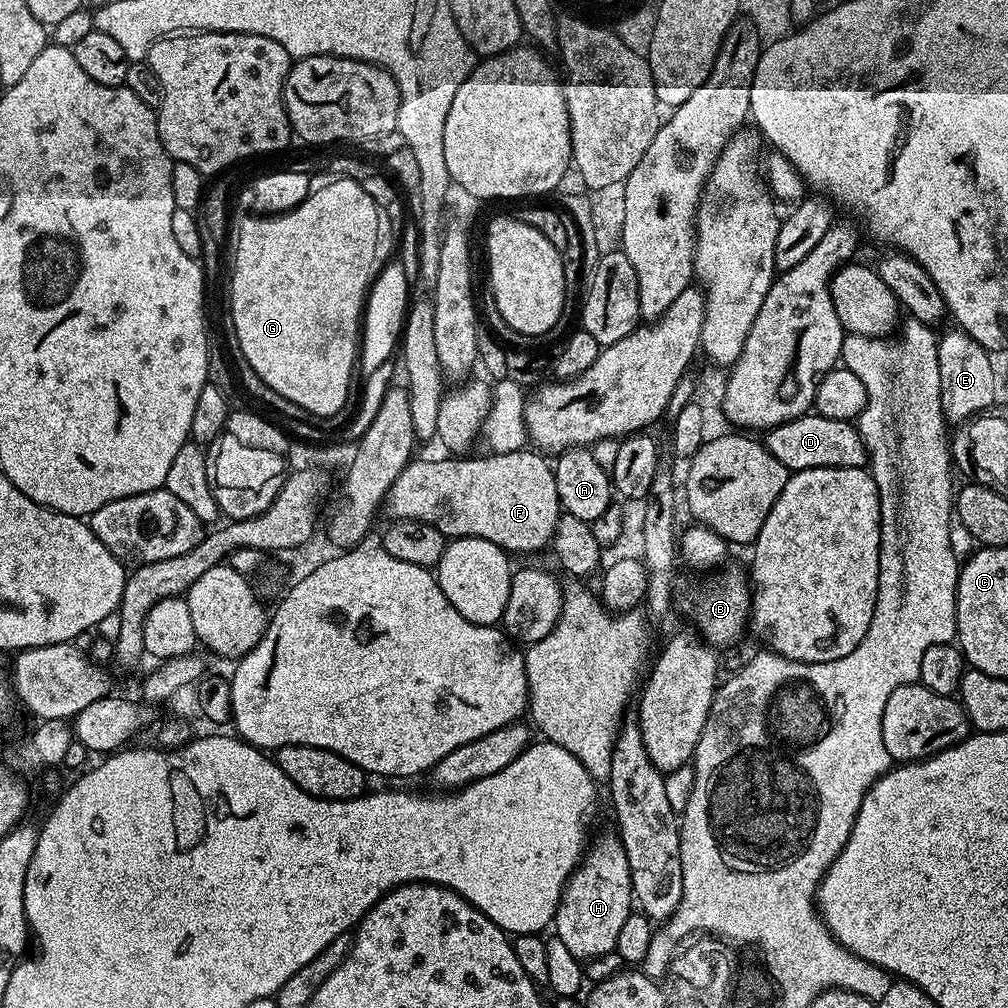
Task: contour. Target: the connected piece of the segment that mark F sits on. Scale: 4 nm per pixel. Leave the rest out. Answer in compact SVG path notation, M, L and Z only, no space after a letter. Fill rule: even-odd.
M528 451L492 452L491 454L487 454L488 456L478 457L477 460L472 457L472 454L465 455L463 458L448 458L452 460L419 460L419 458L413 458L390 486L382 503L383 511L388 511L392 515L391 519L393 521L417 520L418 522L426 522L430 526L434 526L446 538L455 538L458 536L486 538L486 542L494 542L494 546L504 549L509 554L515 554L515 552L536 552L539 548L547 549L552 543L552 535L558 526L558 518L562 514L560 499L558 498L558 482L556 481L556 473L553 465L549 461L547 464L543 460L545 457L539 451Z

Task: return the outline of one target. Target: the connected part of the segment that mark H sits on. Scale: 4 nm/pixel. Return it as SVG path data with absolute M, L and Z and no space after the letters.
M619 835L600 836L597 840L595 837L589 843L580 865L572 871L558 902L554 921L555 939L561 940L574 958L582 962L593 960L607 952L615 952L618 933L633 912L630 862L626 862L626 850Z

